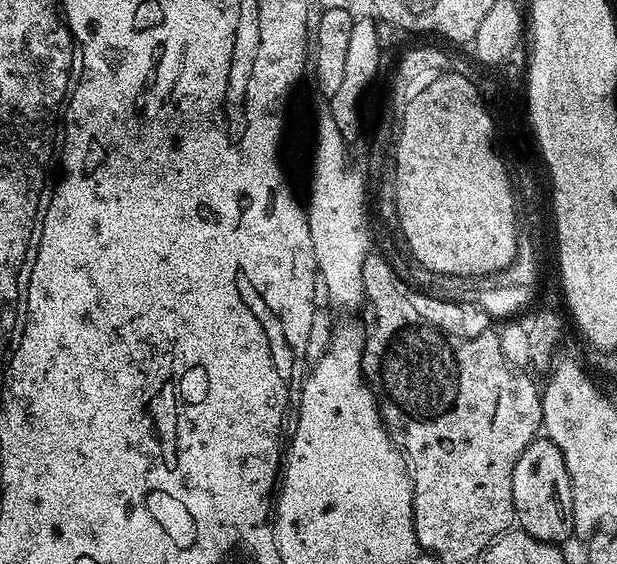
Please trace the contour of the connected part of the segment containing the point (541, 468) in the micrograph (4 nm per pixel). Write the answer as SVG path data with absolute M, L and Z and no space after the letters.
M537 438L526 446L514 466L512 501L516 507L515 523L523 531L529 532L535 540L560 546L568 535L573 535L572 479L562 450L554 441Z

